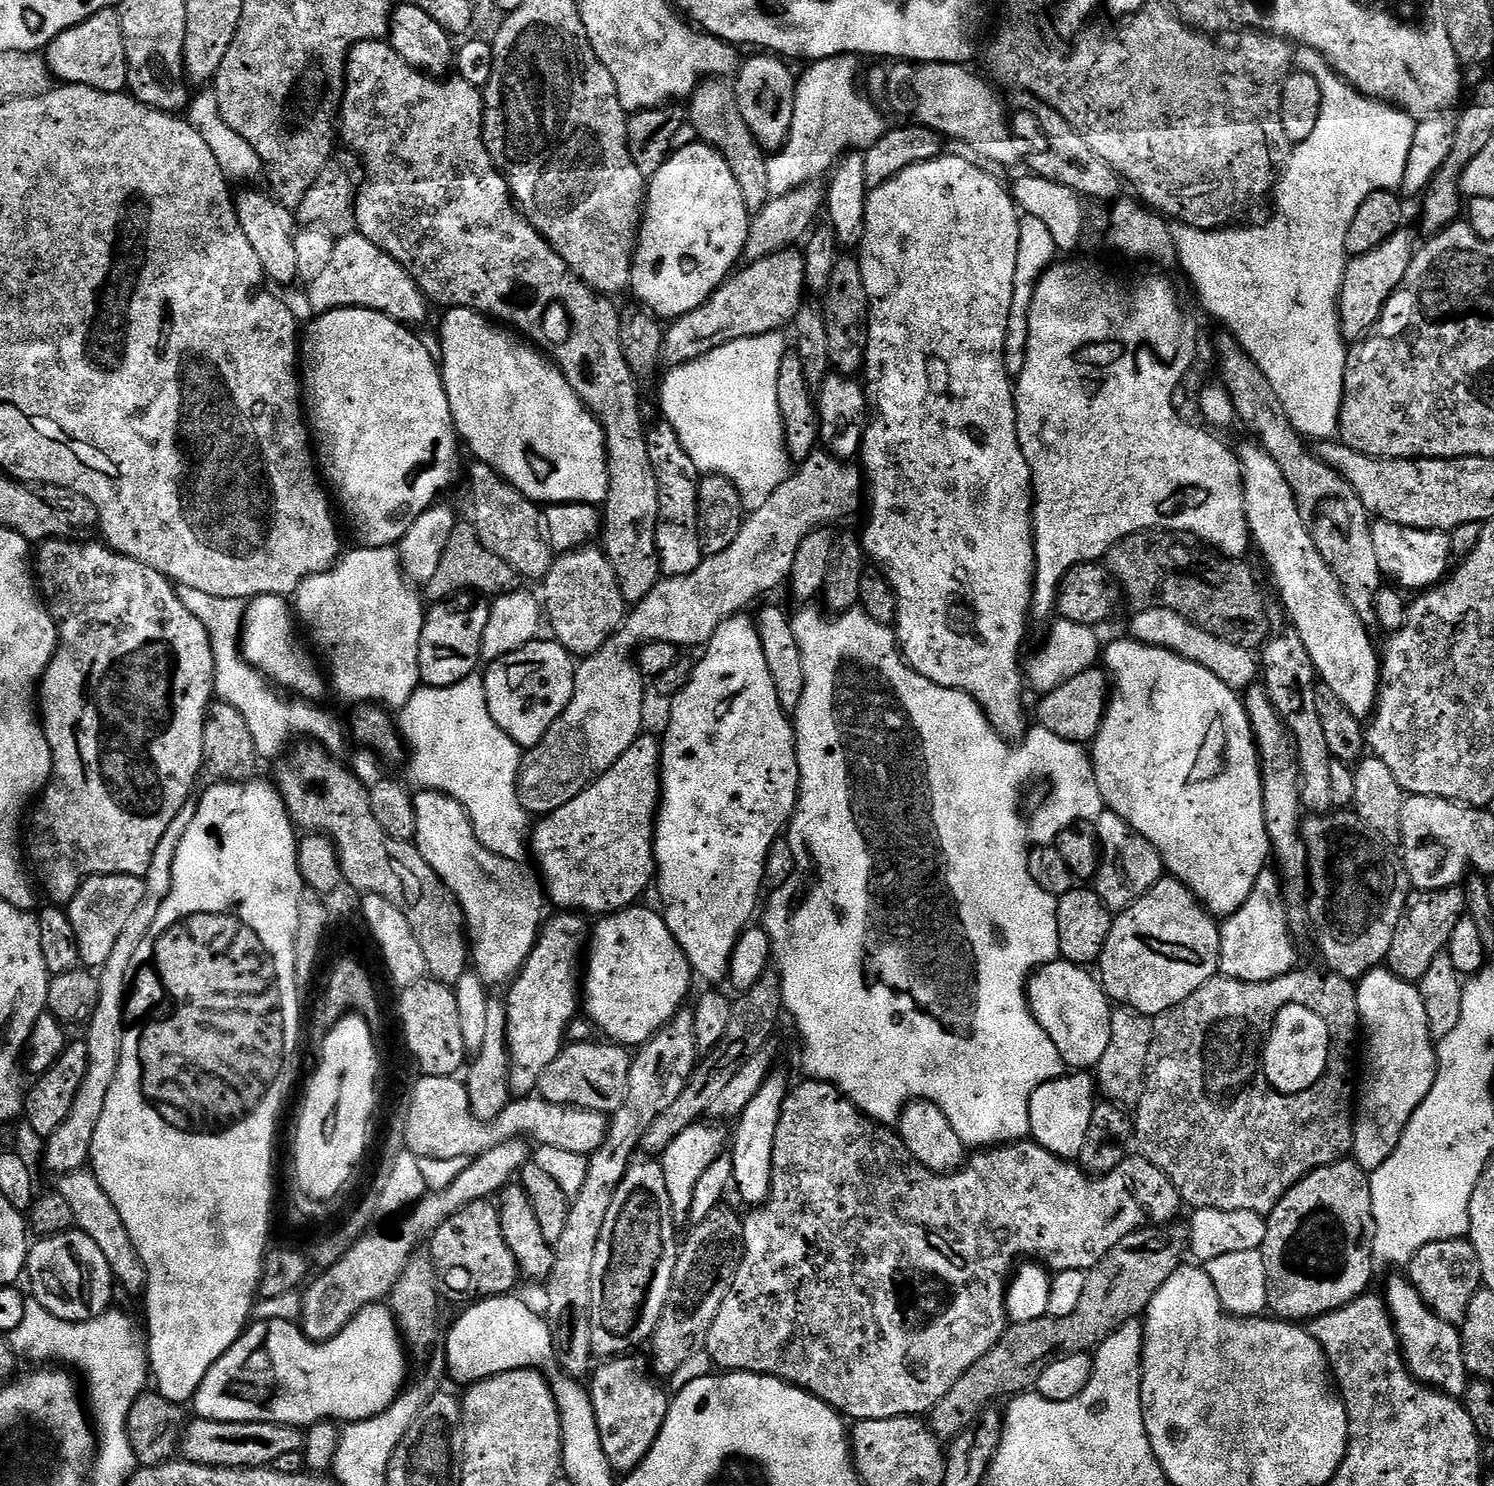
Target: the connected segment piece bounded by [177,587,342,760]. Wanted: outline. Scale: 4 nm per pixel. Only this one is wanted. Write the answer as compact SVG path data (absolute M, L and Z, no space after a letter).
M179 587L177 592L183 605L206 626L211 636L215 656L215 695L221 701L232 704L246 718L259 759L283 757L293 736L308 736L304 738L325 746L341 742L342 724L332 713L304 698L288 699L290 702L284 700L274 692L275 687L271 681L244 659L240 639L246 611L245 601L217 598L202 590L194 590L193 587Z

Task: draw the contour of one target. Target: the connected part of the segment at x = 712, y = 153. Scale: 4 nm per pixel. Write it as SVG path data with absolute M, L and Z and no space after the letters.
M697 142L678 148L669 156L667 162L650 177L646 184L646 203L644 205L644 219L640 222L640 238L636 242L636 255L634 257L631 291L636 291L636 296L647 309L650 309L657 317L671 322L677 316L690 314L690 310L698 310L719 289L720 285L733 275L734 269L741 263L744 255L744 247L748 241L748 229L750 227L750 213L746 206L746 198L742 196L742 186L738 184L738 178L734 178L734 170L726 162L726 158L716 148L711 148L706 143Z

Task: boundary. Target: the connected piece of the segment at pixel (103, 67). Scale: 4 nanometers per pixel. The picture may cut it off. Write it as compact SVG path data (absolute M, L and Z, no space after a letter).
M103 8L90 18L78 22L70 30L58 34L48 43L46 59L53 77L61 85L81 84L103 92L124 92L128 88L128 42L124 38L124 23L116 8Z

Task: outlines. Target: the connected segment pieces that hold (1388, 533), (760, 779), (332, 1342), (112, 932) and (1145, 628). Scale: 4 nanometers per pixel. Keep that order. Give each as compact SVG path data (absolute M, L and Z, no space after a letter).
M1380 522L1372 529L1374 546L1378 550L1380 568L1385 577L1396 575L1408 588L1427 590L1449 575L1448 563L1454 560L1451 539L1443 532L1427 532L1421 528L1401 528L1399 524Z
M737 614L724 620L718 630L712 635L703 649L704 657L695 661L690 682L681 692L671 697L672 717L668 720L668 733L662 736L662 795L660 810L654 820L654 847L658 871L658 888L664 899L662 915L674 938L680 943L680 949L688 955L688 962L697 977L709 980L709 985L720 986L729 979L732 955L736 943L745 928L753 923L752 915L756 912L756 903L760 900L760 887L766 884L766 866L772 845L781 839L784 827L789 827L790 821L796 815L796 802L800 799L800 762L797 752L797 731L789 713L780 701L780 694L770 672L766 654L762 648L762 638L757 621L748 617L748 614Z
M384 1302L366 1306L337 1336L323 1342L311 1340L304 1332L303 1327L299 1323L291 1320L256 1320L255 1322L249 1323L243 1334L234 1342L234 1346L230 1346L230 1350L226 1350L226 1354L222 1354L222 1358L218 1358L218 1362L214 1362L214 1366L206 1374L206 1378L202 1382L198 1393L200 1408L204 1411L201 1413L203 1419L206 1420L225 1420L226 1422L278 1422L279 1424L292 1424L296 1428L303 1429L323 1420L353 1422L374 1418L375 1415L380 1415L383 1411L386 1411L395 1402L397 1396L399 1396L405 1387L406 1381L408 1380L406 1379L408 1376L408 1360L404 1357L404 1350L406 1351L406 1344L402 1339L400 1325L397 1323L396 1315L392 1312L391 1307Z
M126 874L92 876L81 886L76 897L72 899L71 904L67 905L66 911L74 922L76 937L80 943L81 961L89 969L99 969L107 962L114 950L114 946L118 942L118 938L122 934L122 930L126 930L126 922L130 922L134 910L138 910L138 906L145 903L144 882L139 876L127 876Z
M1146 608L1135 613L1132 620L1131 635L1144 644L1166 648L1177 652L1196 664L1206 666L1215 676L1222 678L1234 690L1247 690L1257 683L1262 668L1254 657L1253 649L1245 648L1243 644L1236 644L1233 640L1224 640L1213 632L1194 624L1187 616L1166 610L1165 608Z

